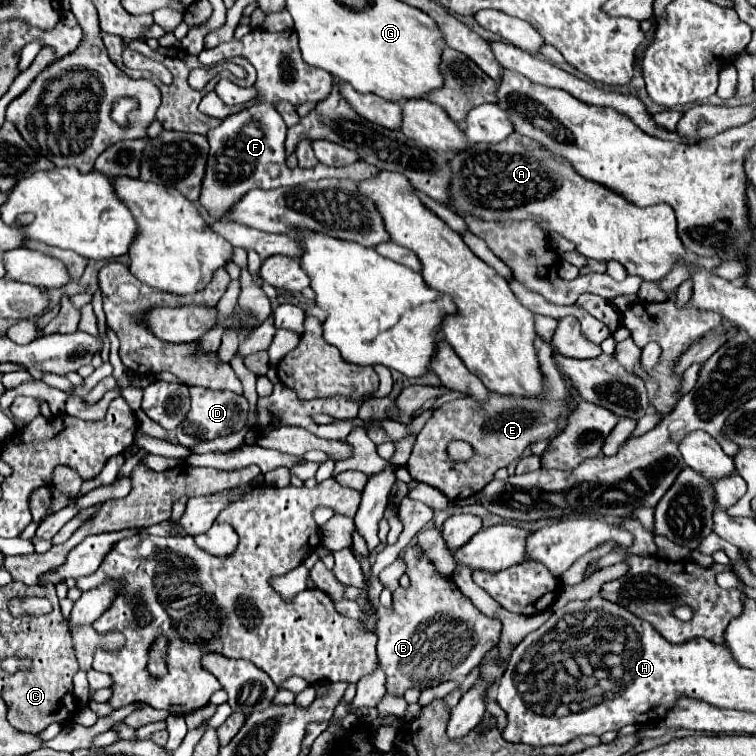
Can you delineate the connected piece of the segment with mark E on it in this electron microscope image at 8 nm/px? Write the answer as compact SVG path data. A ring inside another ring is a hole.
M551 352L539 356L539 368L543 372L543 394L539 398L501 396L497 392L489 392L489 400L485 402L461 398L439 406L415 438L415 446L407 462L409 474L417 482L439 488L449 500L469 498L493 480L495 470L517 460L529 444L547 440L555 434L559 418L569 418L579 408L579 402L575 400L577 396L567 390L559 370L555 370ZM451 440L465 440L473 444L477 454L469 462L451 462L447 456L447 444Z

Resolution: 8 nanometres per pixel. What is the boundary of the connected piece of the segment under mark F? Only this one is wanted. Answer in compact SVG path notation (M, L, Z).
M251 30L241 40L231 40L225 44L219 44L217 48L203 50L199 54L199 62L208 66L224 60L224 56L243 56L247 58L253 68L257 70L255 80L255 104L249 108L243 108L235 114L229 114L221 120L217 128L213 128L207 134L209 140L209 160L207 160L207 172L203 180L201 190L201 206L211 212L213 220L223 220L223 212L243 196L243 192L251 188L279 188L279 186L299 186L311 180L325 180L325 178L349 178L349 180L365 180L367 176L373 176L377 168L369 166L363 160L357 160L349 166L333 168L325 164L317 164L311 170L293 168L289 170L285 166L285 132L287 126L281 120L281 114L277 112L279 102L291 102L293 106L301 106L305 102L319 102L325 100L327 94L333 88L333 76L329 72L323 72L319 68L311 68L309 64L303 64L303 58L299 56L297 36L293 30L271 34L267 30Z

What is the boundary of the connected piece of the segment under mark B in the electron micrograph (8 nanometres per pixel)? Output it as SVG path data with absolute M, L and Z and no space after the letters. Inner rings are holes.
M419 546L407 548L403 552L403 560L407 564L405 574L409 576L411 586L407 590L399 588L393 594L393 612L381 606L377 608L377 626L375 626L375 634L379 638L377 656L387 678L385 688L387 694L399 698L409 688L417 688L423 692L425 688L437 686L447 680L463 680L481 662L481 658L499 642L503 628L499 620L481 614L451 580L439 580L439 574L435 572L433 564L419 552Z

